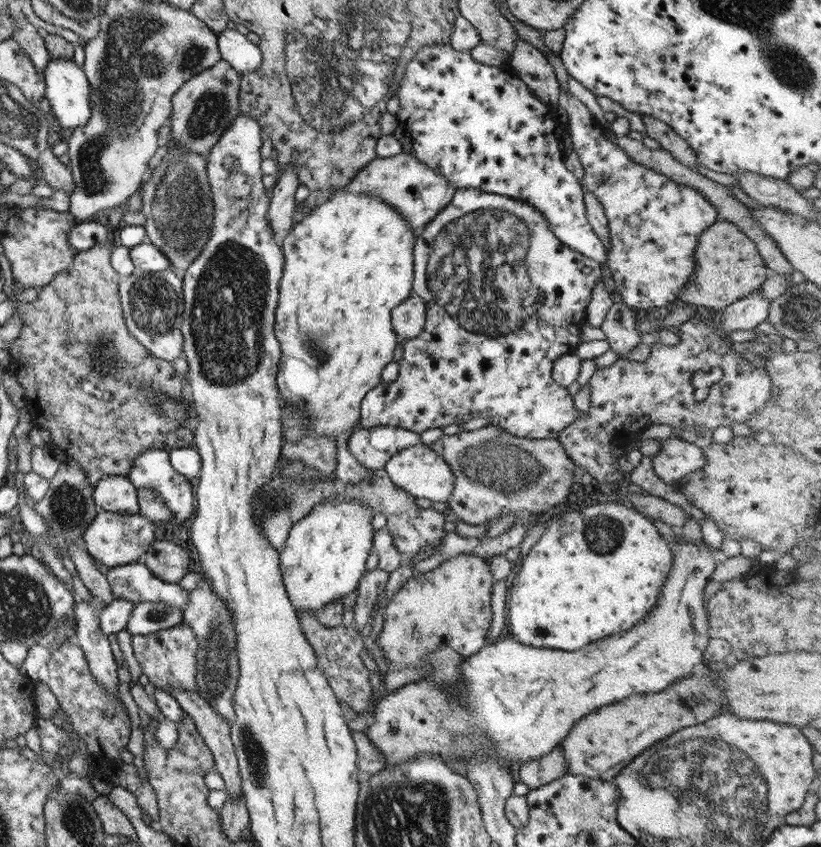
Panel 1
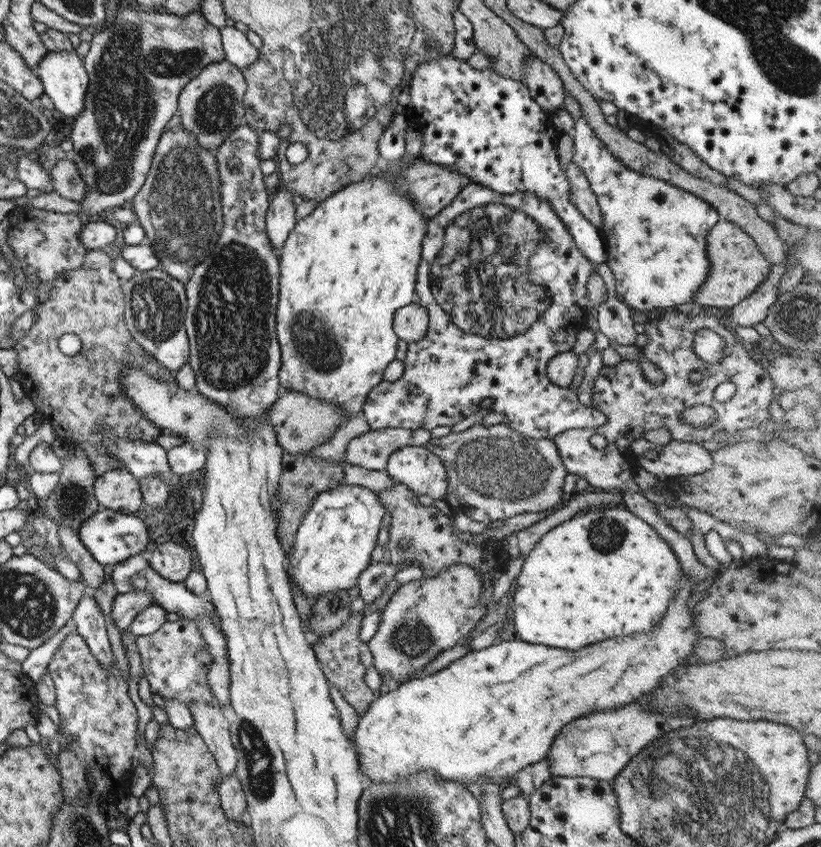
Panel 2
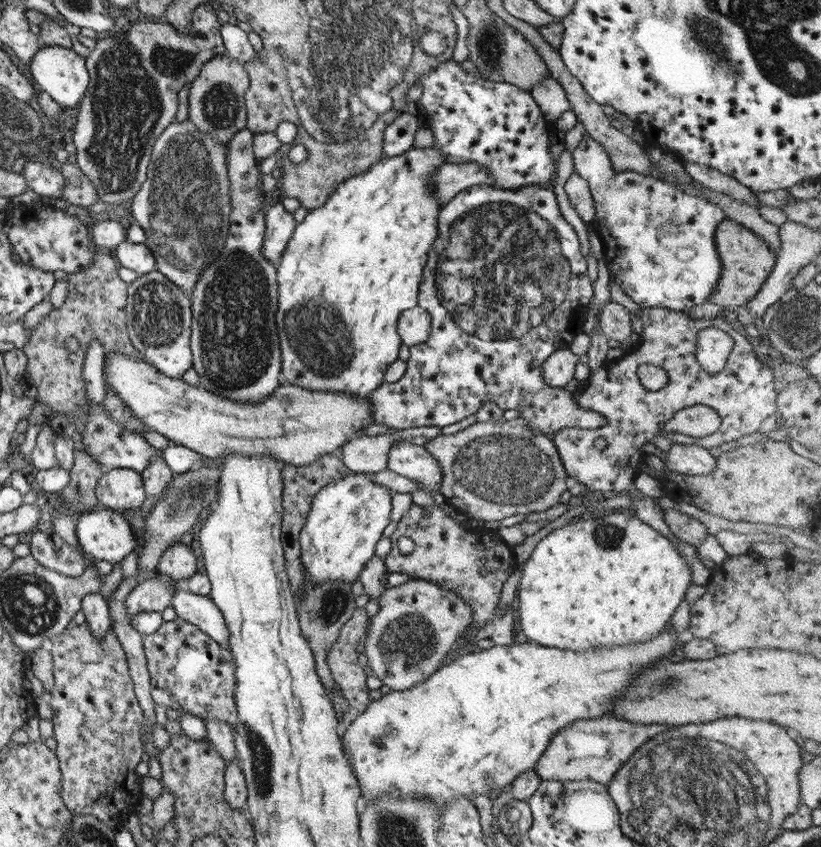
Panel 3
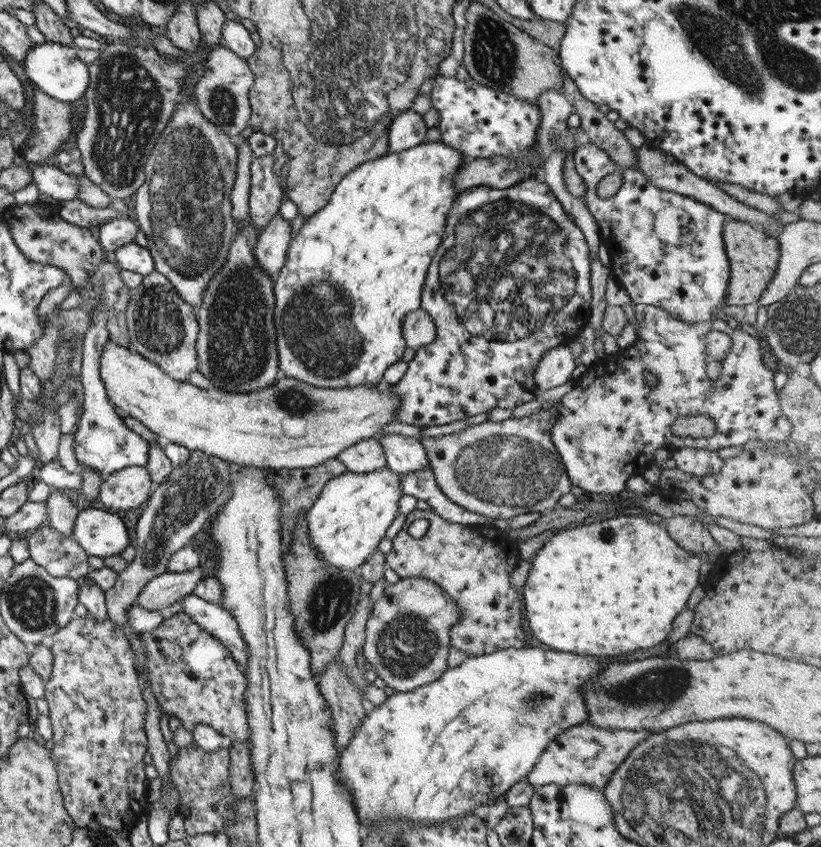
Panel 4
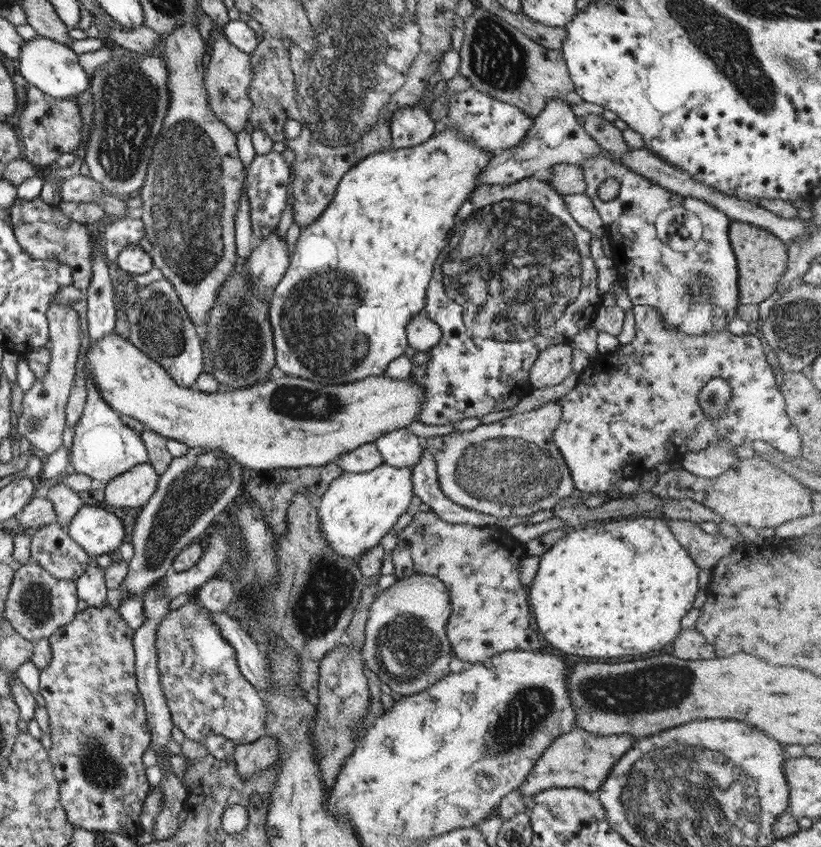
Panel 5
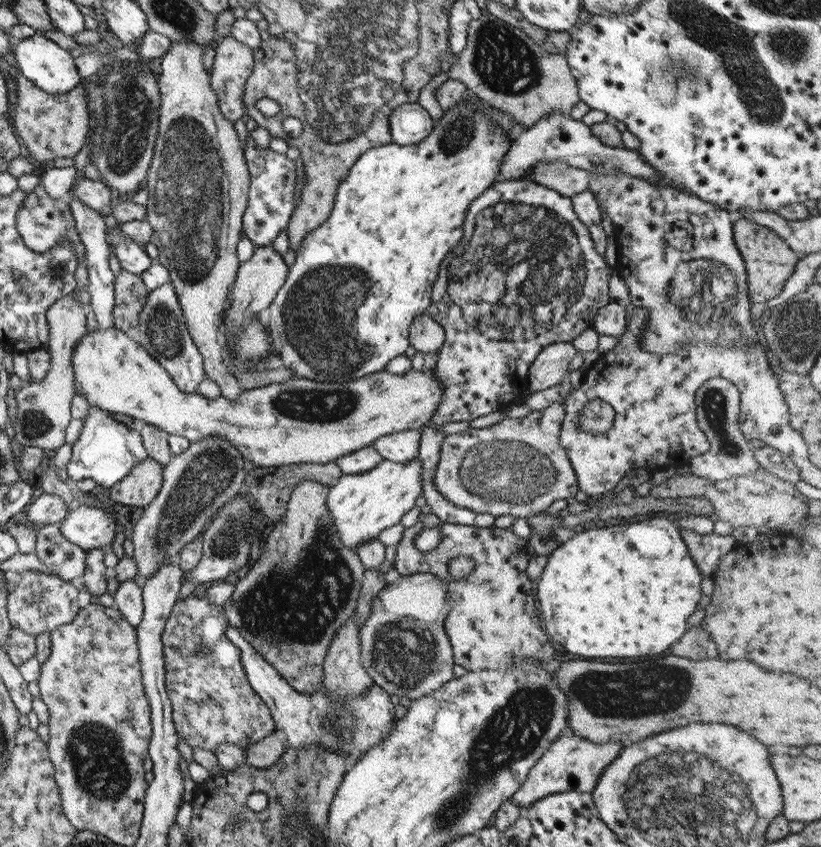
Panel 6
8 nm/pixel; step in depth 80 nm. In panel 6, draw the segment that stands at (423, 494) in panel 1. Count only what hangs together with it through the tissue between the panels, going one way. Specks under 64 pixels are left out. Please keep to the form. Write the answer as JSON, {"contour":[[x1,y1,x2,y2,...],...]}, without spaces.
{"contour":[[402,430,376,438,372,445,383,459,407,463,418,456,419,443,419,430]]}

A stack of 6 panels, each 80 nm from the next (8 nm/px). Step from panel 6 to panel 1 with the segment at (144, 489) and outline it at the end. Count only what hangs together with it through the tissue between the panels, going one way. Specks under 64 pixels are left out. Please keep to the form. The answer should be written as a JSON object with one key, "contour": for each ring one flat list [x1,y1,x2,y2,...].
{"contour":[[106,476,92,487,92,499,97,509,115,511,126,515,137,515,137,490,123,476]]}

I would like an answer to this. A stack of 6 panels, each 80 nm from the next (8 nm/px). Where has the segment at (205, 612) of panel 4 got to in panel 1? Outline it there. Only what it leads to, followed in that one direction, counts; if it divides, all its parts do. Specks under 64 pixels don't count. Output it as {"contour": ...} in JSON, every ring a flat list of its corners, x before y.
{"contour":[[137,561,109,568,106,576,114,596,139,602,162,602,184,610,188,603,188,592,177,583,159,580,151,571]]}

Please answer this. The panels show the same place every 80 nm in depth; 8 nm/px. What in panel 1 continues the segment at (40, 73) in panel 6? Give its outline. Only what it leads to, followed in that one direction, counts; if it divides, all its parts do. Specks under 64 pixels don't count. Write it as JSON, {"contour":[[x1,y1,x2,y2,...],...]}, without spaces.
{"contour":[[50,57,41,73,44,78,44,97,50,104,50,112,54,114,57,130,73,130,84,125,90,115,90,102,88,80,82,68,77,67,72,58]]}

